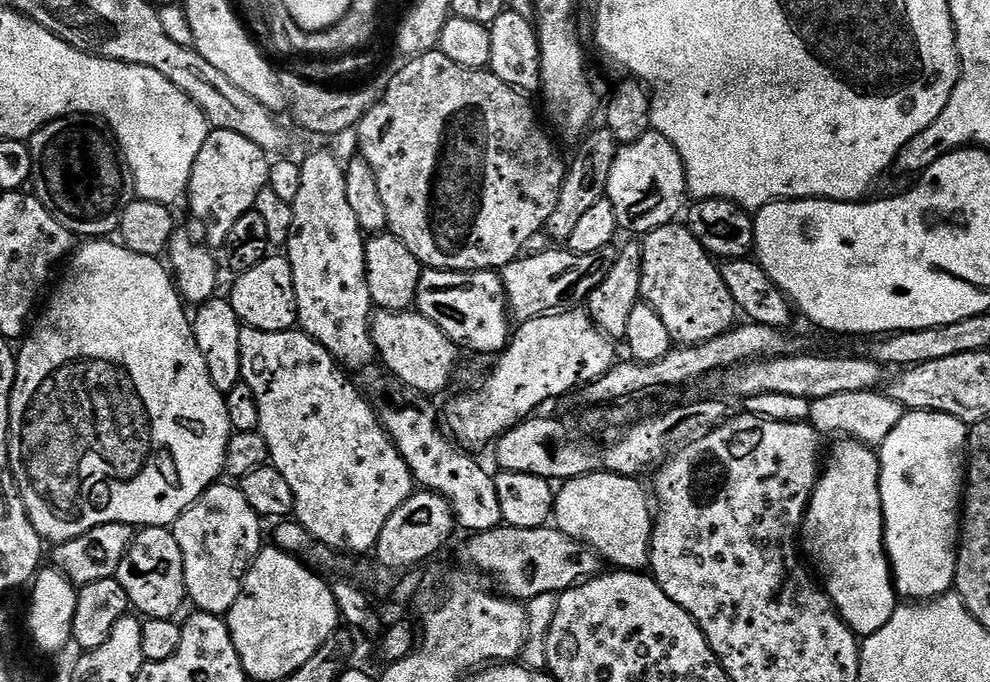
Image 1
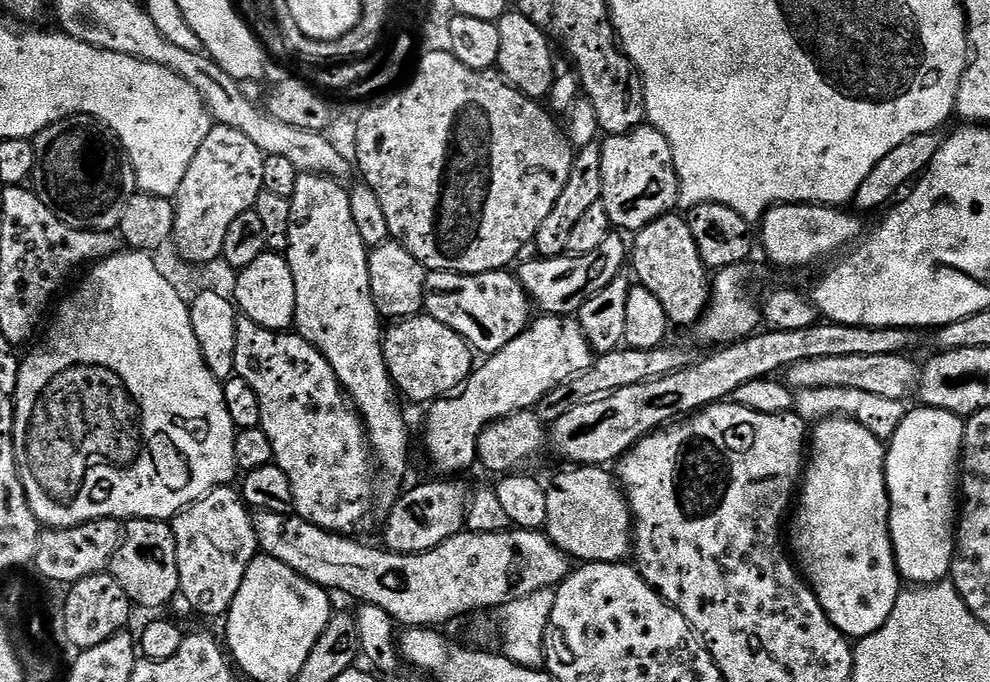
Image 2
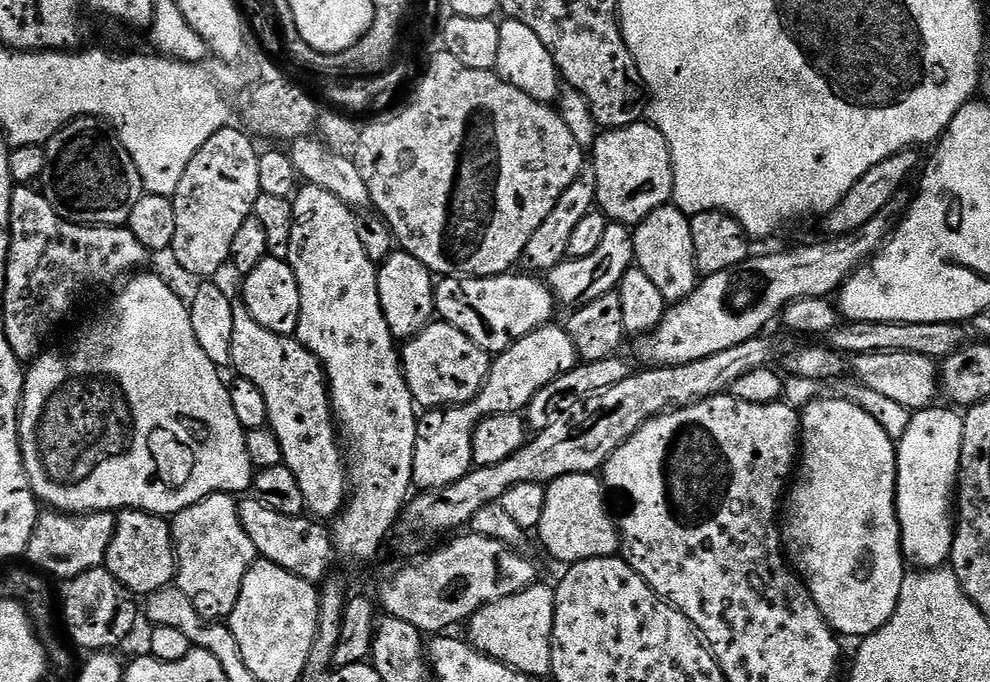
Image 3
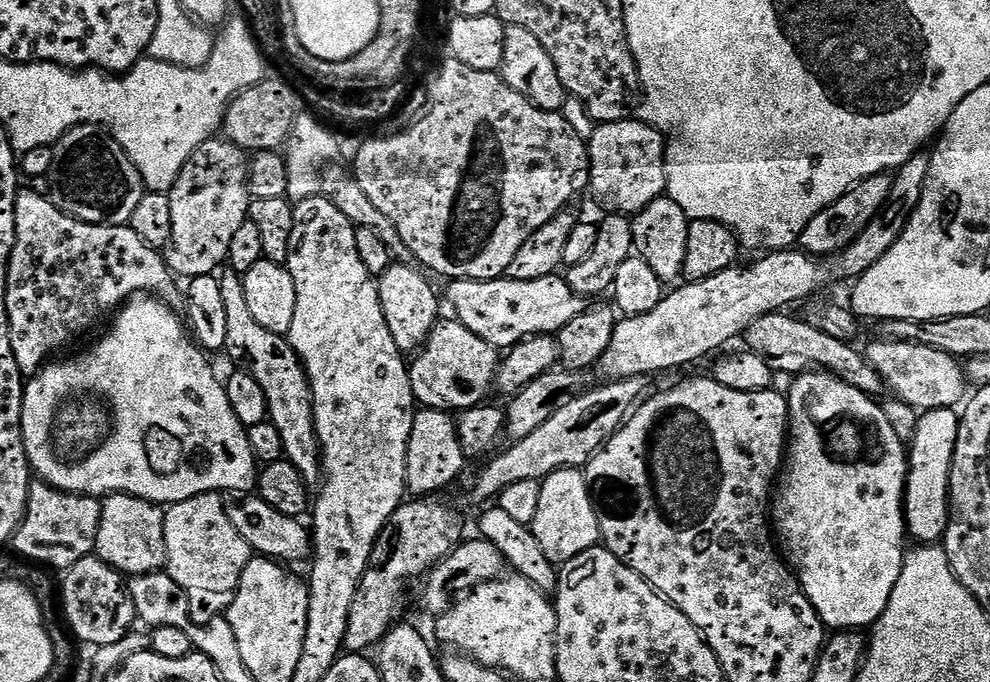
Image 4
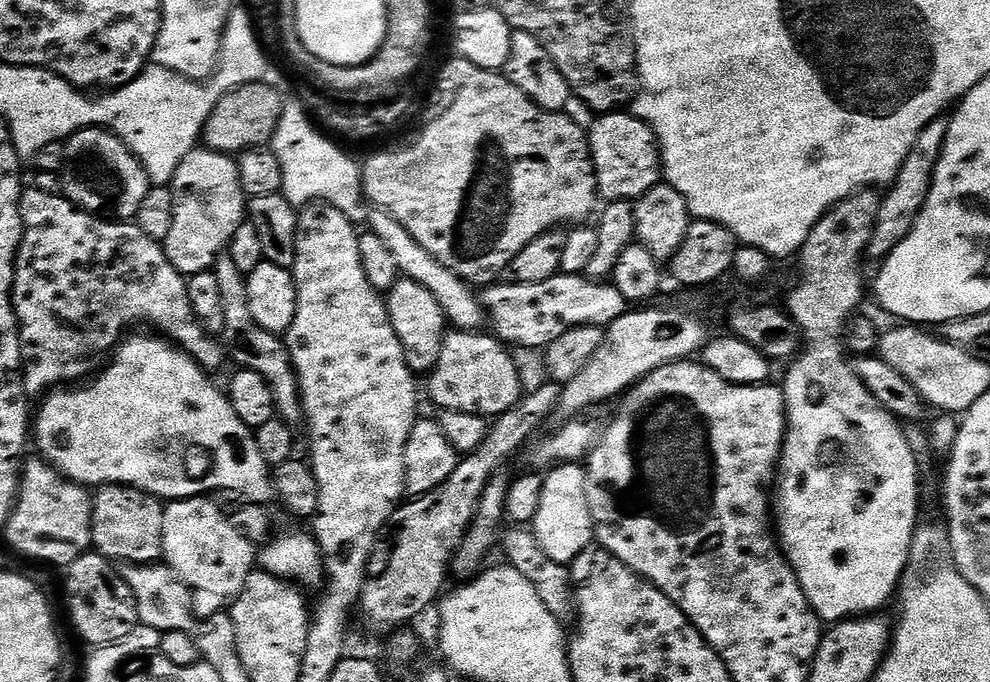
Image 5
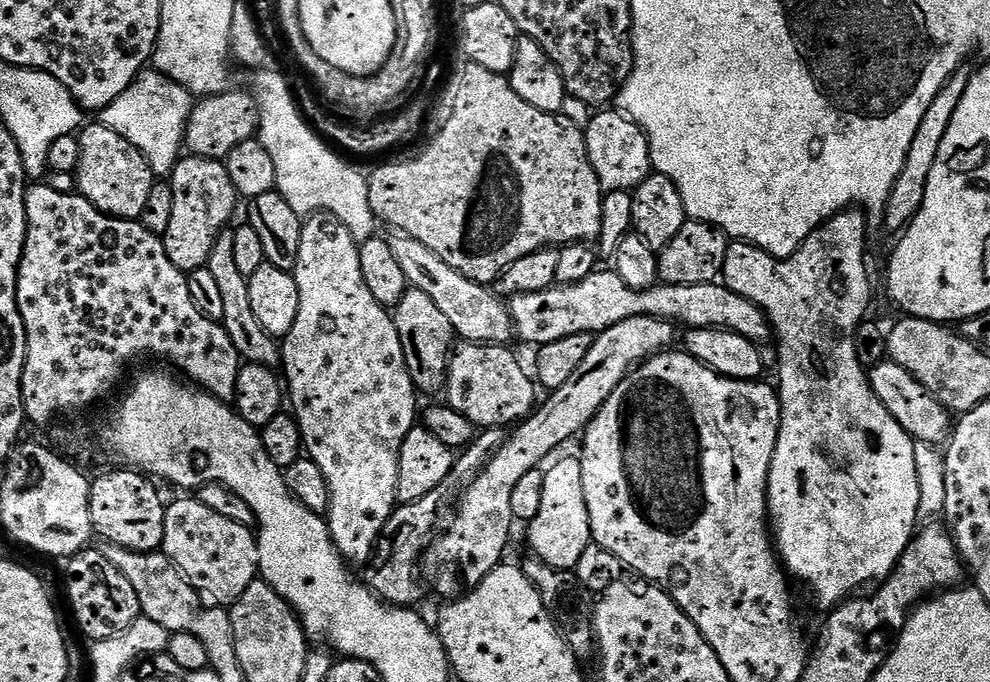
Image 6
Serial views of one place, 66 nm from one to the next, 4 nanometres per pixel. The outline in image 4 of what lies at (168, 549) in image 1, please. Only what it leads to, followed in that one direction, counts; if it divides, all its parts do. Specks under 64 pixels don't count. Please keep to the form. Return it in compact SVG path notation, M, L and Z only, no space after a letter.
M115 492L112 496L103 497L100 509L102 510L102 518L100 519L94 553L99 560L106 562L111 568L128 578L150 575L152 572L161 571L167 565L165 509L161 505L152 504L149 500L143 500L125 492Z

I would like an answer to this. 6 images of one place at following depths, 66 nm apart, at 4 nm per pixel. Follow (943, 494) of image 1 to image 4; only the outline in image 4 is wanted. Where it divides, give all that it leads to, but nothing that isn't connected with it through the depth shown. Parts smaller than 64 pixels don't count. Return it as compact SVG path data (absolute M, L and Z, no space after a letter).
M935 408L924 412L910 441L908 485L904 487L904 523L909 537L924 544L943 541L950 515L950 474L958 442L961 413L956 408Z

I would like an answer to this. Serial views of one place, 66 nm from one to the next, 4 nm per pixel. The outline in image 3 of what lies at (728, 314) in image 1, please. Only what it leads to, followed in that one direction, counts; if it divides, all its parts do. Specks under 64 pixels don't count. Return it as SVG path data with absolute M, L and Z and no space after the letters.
M675 203L664 204L654 214L635 225L632 233L635 267L642 270L642 274L650 277L650 282L658 286L665 302L684 300L697 286L698 273L694 258L694 234L692 221Z

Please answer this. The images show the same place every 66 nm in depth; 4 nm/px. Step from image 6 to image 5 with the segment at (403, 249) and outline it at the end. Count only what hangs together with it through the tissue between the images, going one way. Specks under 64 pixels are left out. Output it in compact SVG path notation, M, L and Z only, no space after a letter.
M377 207L371 209L372 213L368 216L367 227L378 238L382 238L382 242L390 249L390 254L394 254L394 262L398 262L401 277L418 282L418 286L426 286L426 290L430 290L430 294L434 294L434 298L438 298L438 302L442 306L445 317L449 321L452 320L457 329L460 330L476 330L481 327L480 323L485 323L486 313L483 303L467 288L469 285L465 283L461 277L457 276L446 266L442 266L442 262L434 259L429 252L422 250L422 246L418 246L418 242L414 242L414 238L410 238L410 234L406 230L406 226L402 226L402 222L398 222L390 214L386 214Z

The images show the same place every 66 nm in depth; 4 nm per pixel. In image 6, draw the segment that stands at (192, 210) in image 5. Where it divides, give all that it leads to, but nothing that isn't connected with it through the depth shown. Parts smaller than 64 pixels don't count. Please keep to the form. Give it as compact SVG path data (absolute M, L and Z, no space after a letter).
M185 155L172 167L170 183L174 190L174 211L162 239L170 262L187 274L207 265L214 242L229 227L228 219L236 212L238 197L223 160Z

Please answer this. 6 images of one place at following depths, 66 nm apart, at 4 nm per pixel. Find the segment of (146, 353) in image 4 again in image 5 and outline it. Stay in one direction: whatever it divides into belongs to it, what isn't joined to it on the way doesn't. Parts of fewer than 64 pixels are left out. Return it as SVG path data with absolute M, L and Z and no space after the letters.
M129 335L115 349L111 359L107 361L107 364L109 363L108 368L101 367L83 386L60 386L43 397L42 403L44 405L41 406L40 413L37 416L35 413L34 416L34 448L36 444L37 450L40 451L37 453L47 460L53 468L58 469L61 474L67 476L69 480L73 480L75 484L85 486L129 484L131 488L137 488L143 492L150 493L152 496L158 496L164 502L188 500L192 496L204 496L207 493L207 488L221 488L224 492L237 492L240 498L243 498L247 503L267 505L269 503L268 499L271 501L274 496L272 473L270 465L264 461L262 453L258 451L258 442L253 429L247 428L242 422L242 418L238 418L238 414L234 414L234 406L228 401L228 397L222 391L221 385L219 388L208 377L211 375L201 368L188 353L180 351L179 348L173 346L167 339L161 338L159 335L151 335Z

